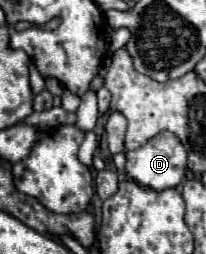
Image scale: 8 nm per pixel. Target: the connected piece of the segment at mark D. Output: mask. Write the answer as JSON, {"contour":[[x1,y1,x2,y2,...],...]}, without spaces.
{"contour":[[156,135,146,147,126,151,126,173,154,191,172,189,186,175,186,151,174,135]]}

